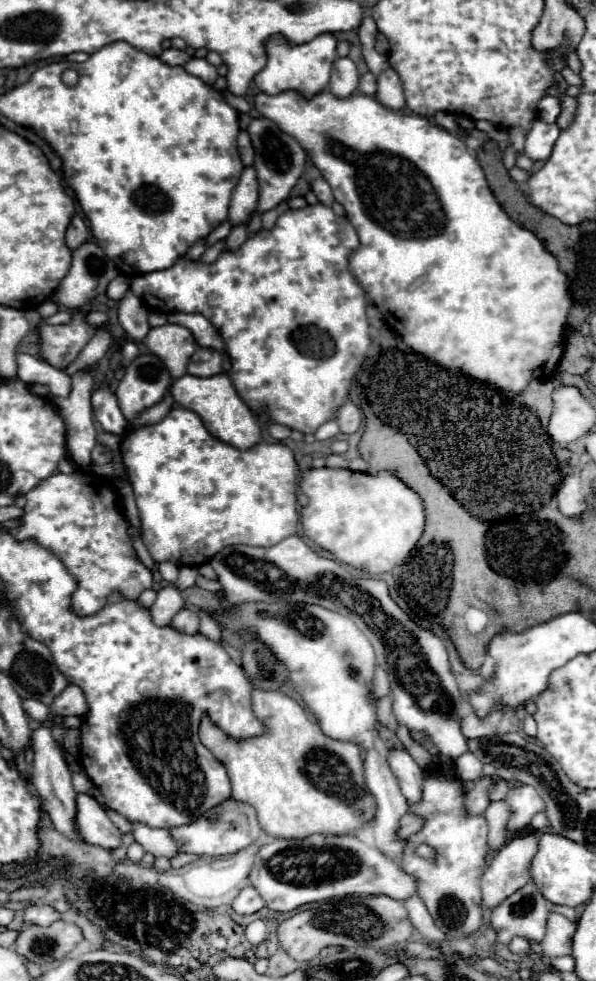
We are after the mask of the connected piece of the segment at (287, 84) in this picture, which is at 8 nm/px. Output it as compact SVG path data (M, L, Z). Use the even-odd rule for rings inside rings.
M321 33L303 45L289 45L281 37L269 39L269 43L267 43L267 57L269 59L267 59L267 65L255 75L257 87L269 95L297 89L303 95L311 97L319 91L323 91L329 85L331 67L333 67L333 61L337 59L335 47L337 47L337 39L333 33Z

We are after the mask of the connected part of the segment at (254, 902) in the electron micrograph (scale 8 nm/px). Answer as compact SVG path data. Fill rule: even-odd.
M245 887L237 899L233 901L233 909L239 913L239 915L251 915L251 913L257 913L261 907L263 907L263 899L261 895L255 891L255 887Z

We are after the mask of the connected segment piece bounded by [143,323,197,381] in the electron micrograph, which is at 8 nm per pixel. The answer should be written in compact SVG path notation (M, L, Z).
M171 323L161 327L151 327L143 343L153 355L157 355L165 363L173 381L185 375L189 357L197 347L195 339L191 339L191 331Z

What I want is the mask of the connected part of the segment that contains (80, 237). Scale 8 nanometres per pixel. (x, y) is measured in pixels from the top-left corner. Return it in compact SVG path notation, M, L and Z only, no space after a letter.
M75 215L75 217L71 219L69 227L67 227L67 247L69 247L69 249L75 249L75 247L79 247L79 245L85 243L85 241L87 241L85 221L83 221L79 215Z

